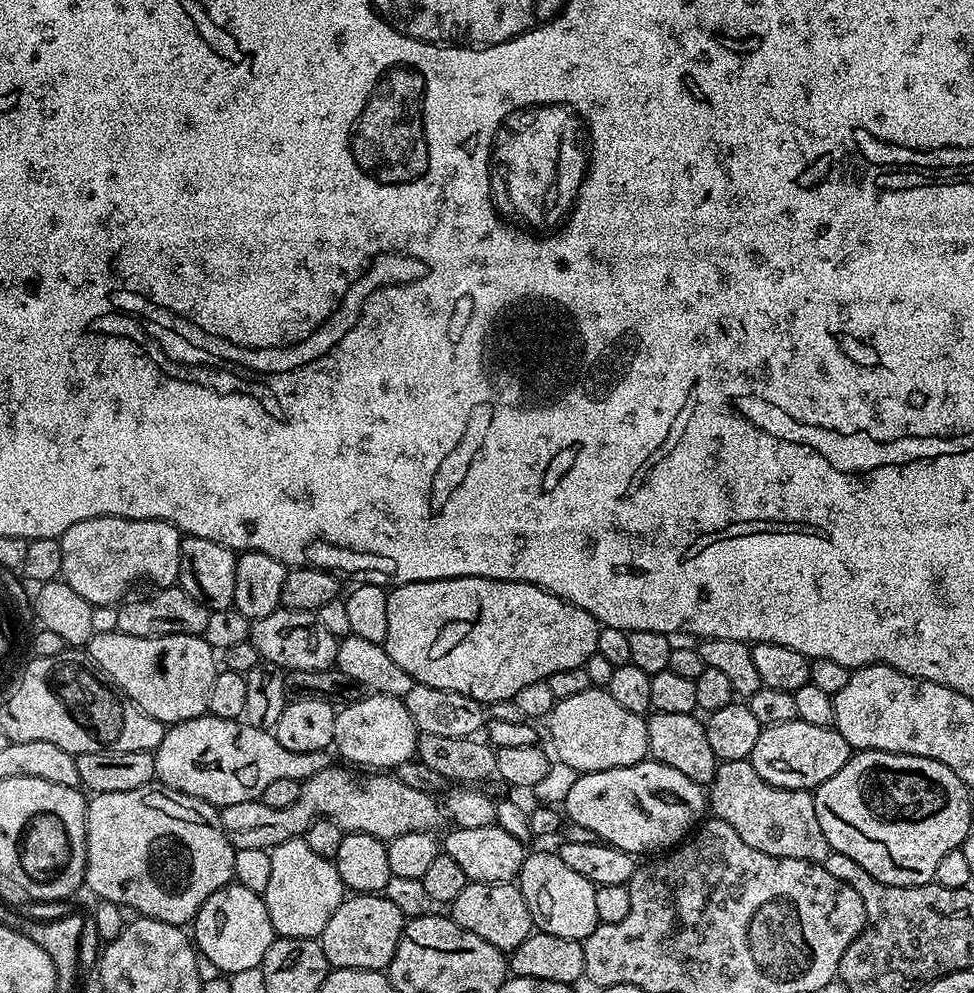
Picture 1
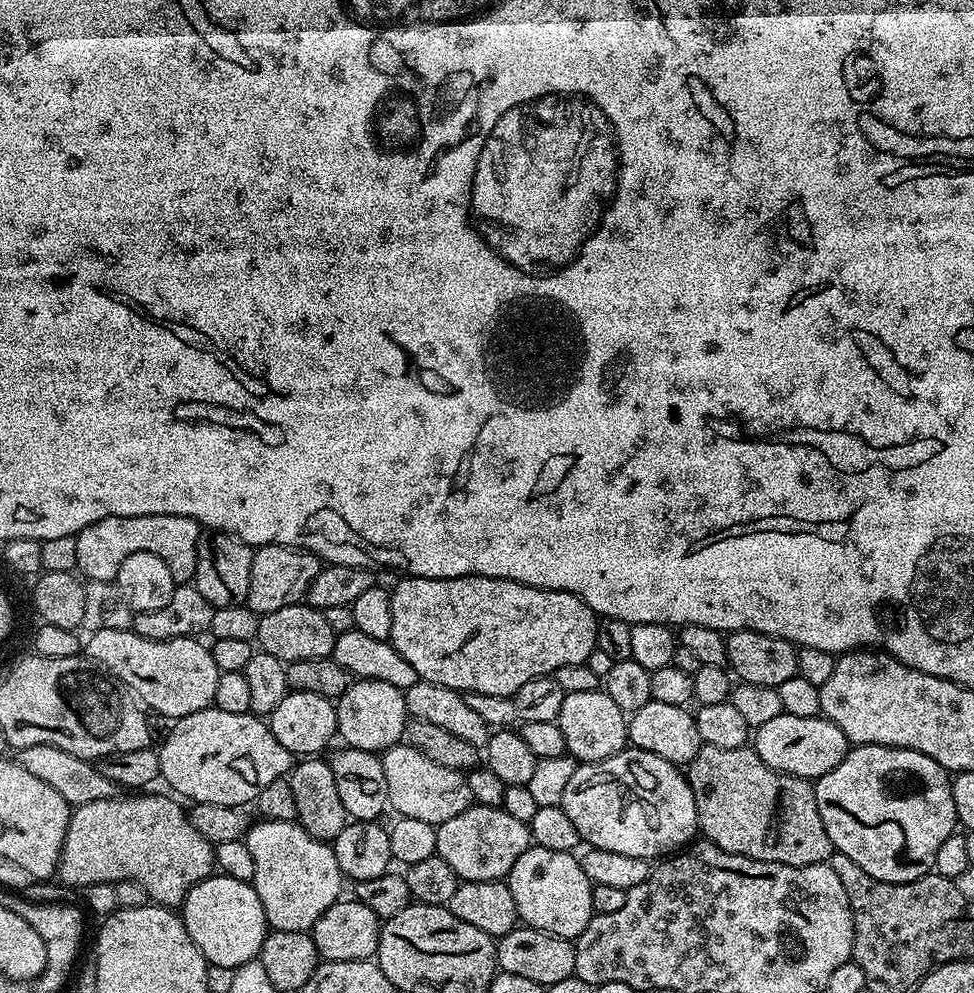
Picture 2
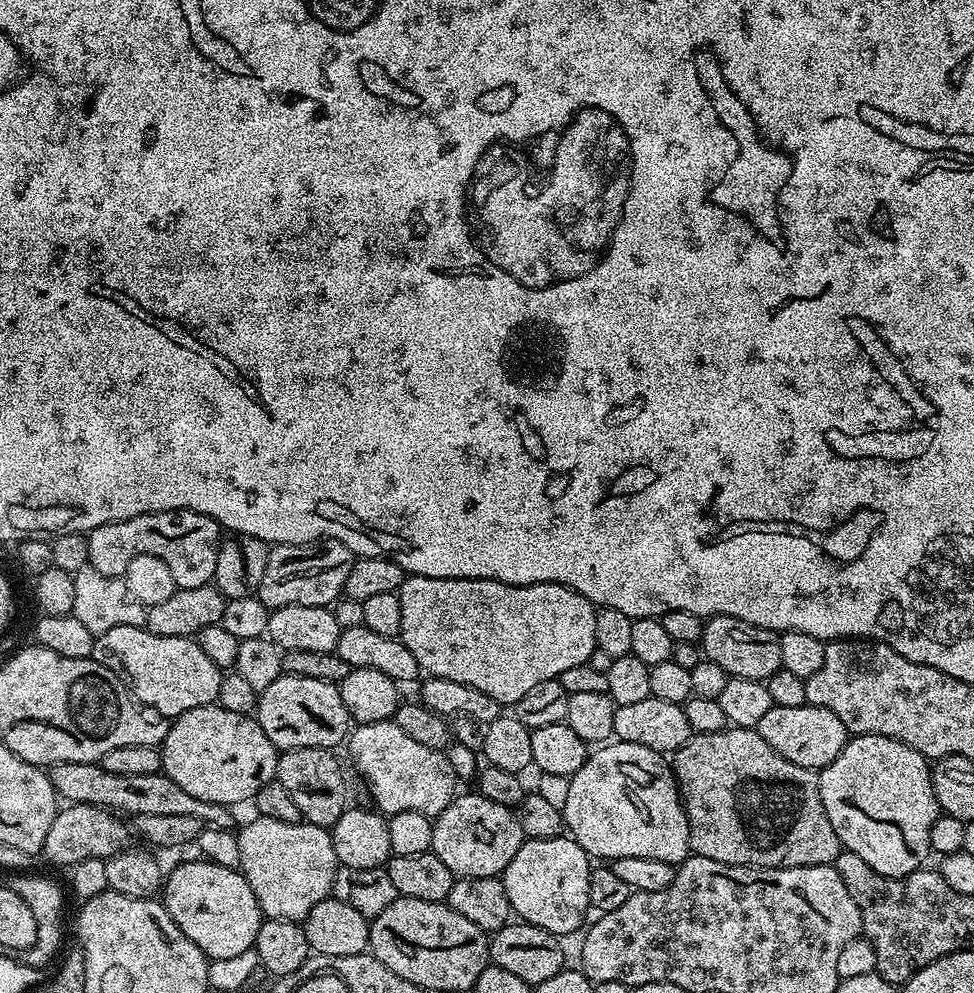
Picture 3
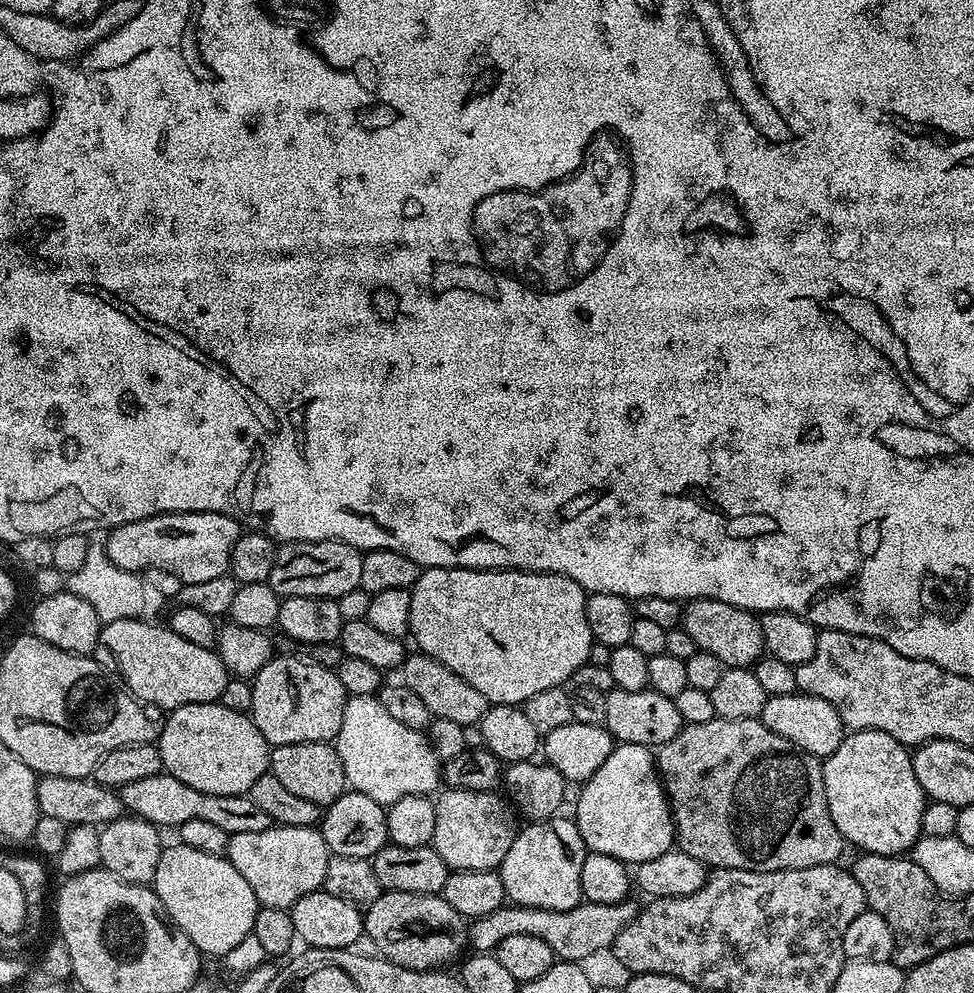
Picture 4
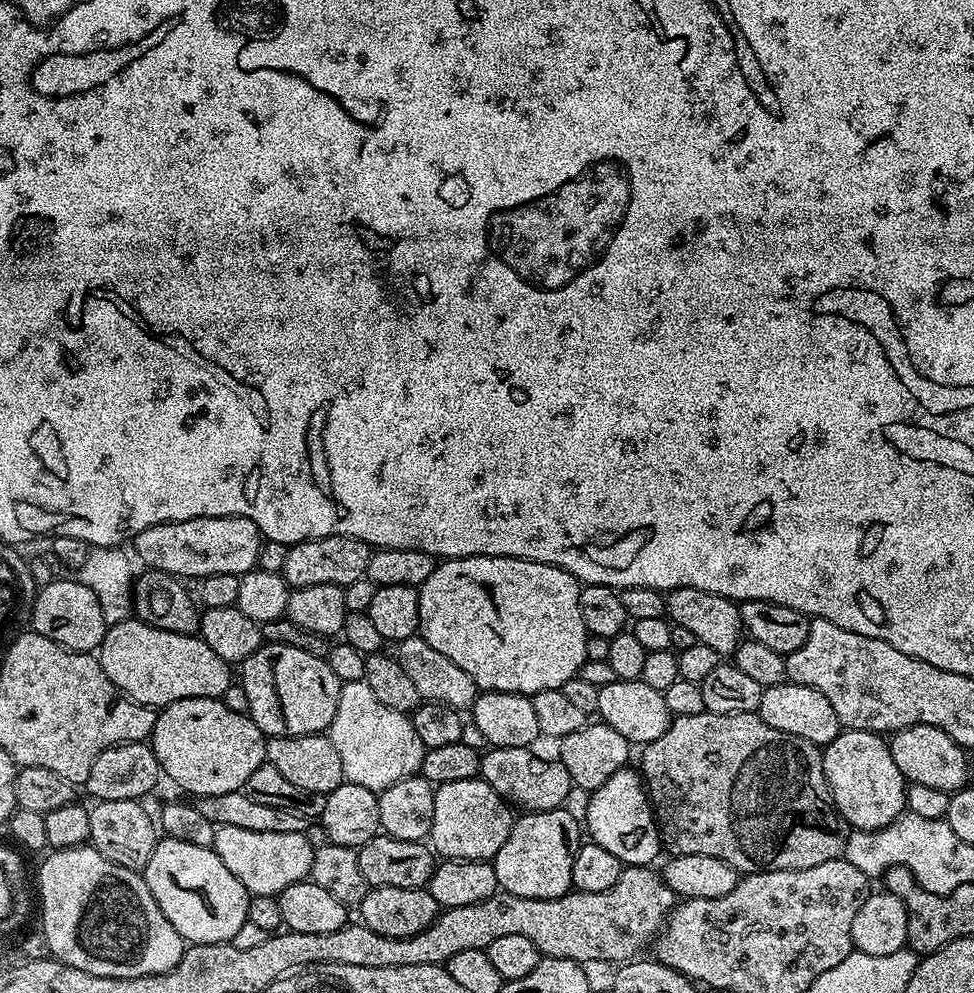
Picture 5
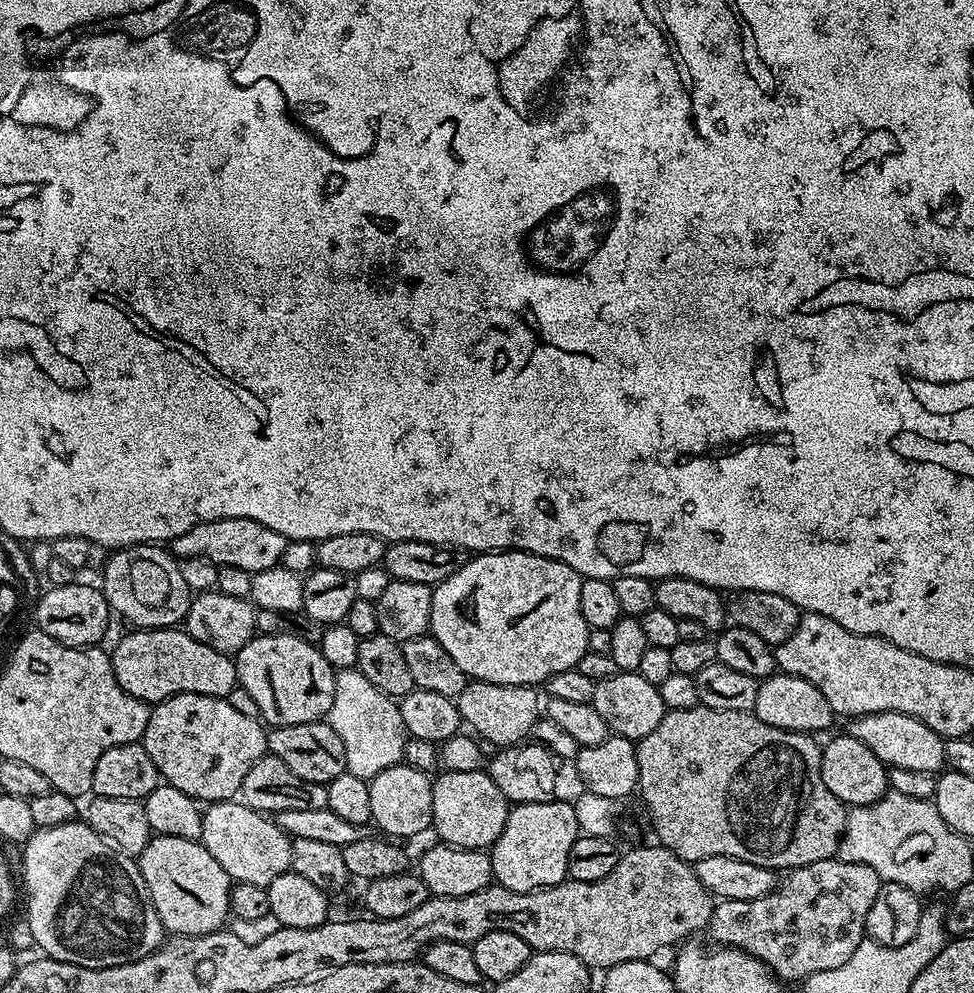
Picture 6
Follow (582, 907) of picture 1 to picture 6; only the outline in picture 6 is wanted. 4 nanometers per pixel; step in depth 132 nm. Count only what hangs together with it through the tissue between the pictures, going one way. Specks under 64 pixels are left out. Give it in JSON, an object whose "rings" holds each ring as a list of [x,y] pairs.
{"rings":[[[555,798],[550,801],[546,801],[544,804],[516,804],[511,809],[506,818],[506,826],[502,830],[502,834],[497,838],[495,844],[490,849],[490,855],[492,857],[492,875],[495,883],[501,884],[503,888],[509,888],[515,892],[534,892],[538,888],[553,888],[555,884],[563,884],[568,876],[568,859],[570,858],[570,846],[574,846],[576,837],[580,832],[580,823],[576,817],[575,807],[571,803],[563,804],[560,798]]]}

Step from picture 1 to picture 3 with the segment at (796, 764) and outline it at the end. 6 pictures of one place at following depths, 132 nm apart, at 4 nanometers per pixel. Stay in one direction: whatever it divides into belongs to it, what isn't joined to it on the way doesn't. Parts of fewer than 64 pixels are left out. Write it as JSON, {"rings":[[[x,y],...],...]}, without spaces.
{"rings":[[[810,703],[772,707],[762,717],[762,722],[758,722],[756,731],[762,734],[762,738],[766,738],[766,742],[770,742],[770,746],[774,746],[774,750],[778,750],[778,754],[782,754],[782,758],[813,770],[834,762],[850,739],[850,733],[846,726],[842,726],[838,714],[830,714],[830,710]]]}

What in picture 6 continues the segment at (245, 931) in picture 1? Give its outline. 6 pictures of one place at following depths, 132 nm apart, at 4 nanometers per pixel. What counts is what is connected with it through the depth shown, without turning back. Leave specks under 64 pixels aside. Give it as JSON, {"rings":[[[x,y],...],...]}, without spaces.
{"rings":[[[153,835],[144,848],[144,853],[138,858],[138,876],[142,881],[143,891],[150,901],[150,908],[160,919],[161,925],[169,933],[178,936],[201,936],[207,932],[217,931],[224,919],[229,919],[228,894],[230,881],[226,870],[218,866],[215,858],[204,848],[203,843],[186,838]]]}

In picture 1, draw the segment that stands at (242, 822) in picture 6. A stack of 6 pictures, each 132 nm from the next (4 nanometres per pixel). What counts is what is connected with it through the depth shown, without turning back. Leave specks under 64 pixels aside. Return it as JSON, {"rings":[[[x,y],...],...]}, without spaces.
{"rings":[[[297,838],[271,849],[270,882],[262,895],[277,937],[310,940],[326,930],[326,922],[346,898],[346,889],[335,863],[322,858],[322,854],[314,854],[303,838]]]}

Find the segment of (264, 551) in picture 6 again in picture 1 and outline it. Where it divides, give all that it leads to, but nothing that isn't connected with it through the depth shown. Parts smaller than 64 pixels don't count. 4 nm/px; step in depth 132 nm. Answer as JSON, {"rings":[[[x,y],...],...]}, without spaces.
{"rings":[[[99,516],[98,518],[90,518],[86,522],[74,522],[74,526],[70,526],[70,530],[66,530],[58,537],[62,546],[62,570],[60,576],[65,584],[70,586],[70,590],[75,590],[77,594],[82,594],[82,598],[86,598],[86,602],[92,605],[119,605],[121,601],[129,595],[128,592],[132,588],[132,584],[136,584],[139,580],[149,580],[150,583],[156,584],[157,589],[173,587],[180,579],[180,542],[182,533],[180,529],[175,528],[173,524],[167,524],[165,520],[131,520],[130,518],[118,518],[117,516]]]}

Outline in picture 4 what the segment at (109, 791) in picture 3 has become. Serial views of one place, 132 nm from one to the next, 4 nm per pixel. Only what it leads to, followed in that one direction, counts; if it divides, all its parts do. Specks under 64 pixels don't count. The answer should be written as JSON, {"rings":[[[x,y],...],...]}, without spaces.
{"rings":[[[163,770],[154,774],[154,778],[126,782],[126,786],[122,786],[118,791],[121,802],[131,815],[138,816],[141,820],[149,820],[151,824],[164,830],[179,829],[182,822],[191,822],[193,818],[211,822],[229,834],[258,834],[258,830],[273,827],[271,818],[259,806],[254,806],[247,794],[206,794],[194,790],[194,786],[186,786],[186,782],[178,782],[178,778]]]}

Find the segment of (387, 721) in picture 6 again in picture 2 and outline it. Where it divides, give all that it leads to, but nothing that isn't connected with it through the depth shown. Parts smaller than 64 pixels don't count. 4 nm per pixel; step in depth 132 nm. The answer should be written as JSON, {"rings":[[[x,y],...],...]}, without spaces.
{"rings":[[[407,742],[388,748],[382,753],[382,759],[386,770],[388,803],[397,817],[418,818],[438,826],[472,807],[474,801],[467,775],[446,770],[446,766],[438,766],[438,762],[430,762],[426,754],[414,750]]]}

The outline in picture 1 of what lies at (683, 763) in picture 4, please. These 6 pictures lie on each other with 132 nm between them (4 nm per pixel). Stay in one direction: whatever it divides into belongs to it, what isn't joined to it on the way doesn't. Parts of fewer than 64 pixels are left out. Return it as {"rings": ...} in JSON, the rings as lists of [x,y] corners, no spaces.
{"rings":[[[751,759],[717,763],[712,783],[706,788],[706,800],[715,819],[726,822],[746,846],[762,850],[762,854],[809,860],[812,864],[823,864],[828,857],[828,839],[822,834],[822,826],[818,826],[813,793],[802,788],[779,788],[766,782],[754,770]]]}

